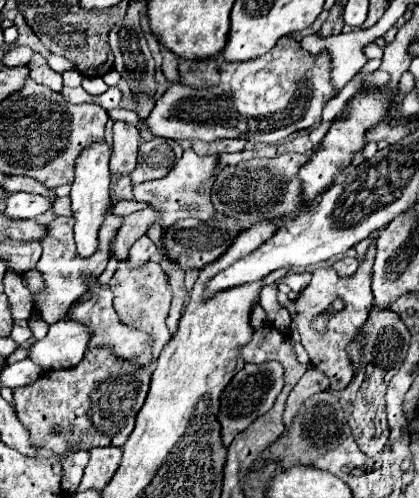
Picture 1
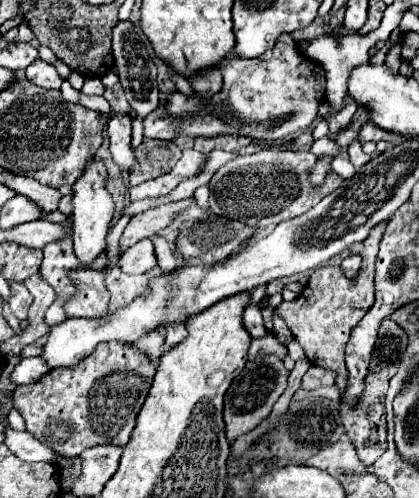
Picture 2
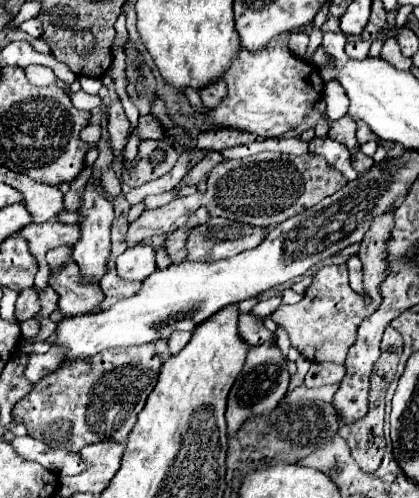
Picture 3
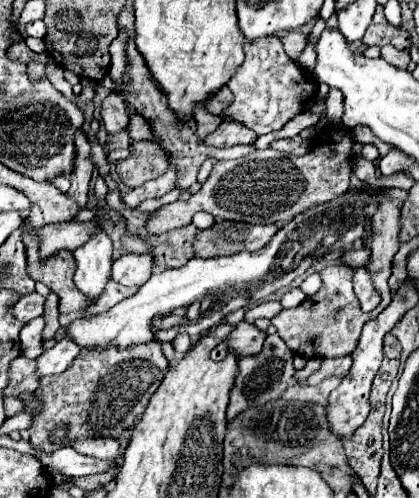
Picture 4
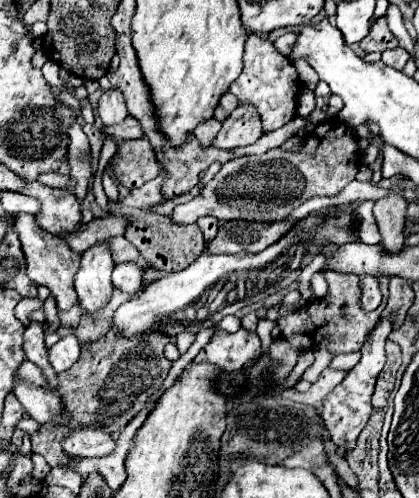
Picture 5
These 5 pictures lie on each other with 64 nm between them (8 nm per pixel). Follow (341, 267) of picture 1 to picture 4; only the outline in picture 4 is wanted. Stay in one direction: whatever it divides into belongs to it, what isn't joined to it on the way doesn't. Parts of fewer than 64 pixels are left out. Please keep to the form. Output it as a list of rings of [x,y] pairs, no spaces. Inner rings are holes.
[[[356,268],[353,271],[352,282],[354,292],[356,296],[360,296],[360,300],[364,300],[364,310],[370,312],[380,302],[380,296],[374,290],[374,286],[370,282],[370,276],[368,276],[368,272],[364,268]]]

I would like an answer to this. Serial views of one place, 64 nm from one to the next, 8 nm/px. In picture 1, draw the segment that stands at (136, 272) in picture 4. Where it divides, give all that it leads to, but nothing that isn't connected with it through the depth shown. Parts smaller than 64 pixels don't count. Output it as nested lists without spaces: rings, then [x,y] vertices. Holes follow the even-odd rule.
[[[144,234],[144,236],[140,236],[140,240],[136,240],[136,244],[130,248],[130,256],[128,256],[128,260],[130,260],[130,264],[132,266],[140,266],[140,264],[144,264],[144,262],[148,262],[150,258],[154,258],[154,254],[156,254],[156,244]]]

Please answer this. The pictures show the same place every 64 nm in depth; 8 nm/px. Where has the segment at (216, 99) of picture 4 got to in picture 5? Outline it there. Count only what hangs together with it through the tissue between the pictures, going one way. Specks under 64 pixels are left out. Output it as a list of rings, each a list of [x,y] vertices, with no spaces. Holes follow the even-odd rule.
[[[226,92],[226,96],[224,98],[220,98],[220,102],[218,102],[218,106],[216,106],[216,110],[214,110],[214,116],[222,122],[234,108],[238,106],[238,100],[230,94],[230,92]]]

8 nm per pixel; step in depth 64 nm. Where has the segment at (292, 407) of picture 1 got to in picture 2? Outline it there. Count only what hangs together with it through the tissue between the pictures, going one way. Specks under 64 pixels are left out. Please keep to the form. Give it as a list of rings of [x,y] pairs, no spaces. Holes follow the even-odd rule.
[[[310,366],[310,370],[302,378],[304,390],[316,390],[322,386],[332,386],[332,384],[334,384],[334,374],[328,370],[322,370],[318,366]]]

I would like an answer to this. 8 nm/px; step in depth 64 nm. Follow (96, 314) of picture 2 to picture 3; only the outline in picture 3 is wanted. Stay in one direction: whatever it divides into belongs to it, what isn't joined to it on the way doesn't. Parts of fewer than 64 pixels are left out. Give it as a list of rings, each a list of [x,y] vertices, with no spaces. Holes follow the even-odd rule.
[[[70,260],[60,274],[50,276],[48,284],[58,292],[58,310],[64,316],[98,312],[104,300],[100,284],[84,284],[84,280],[80,280],[80,268],[76,268],[74,260]]]

